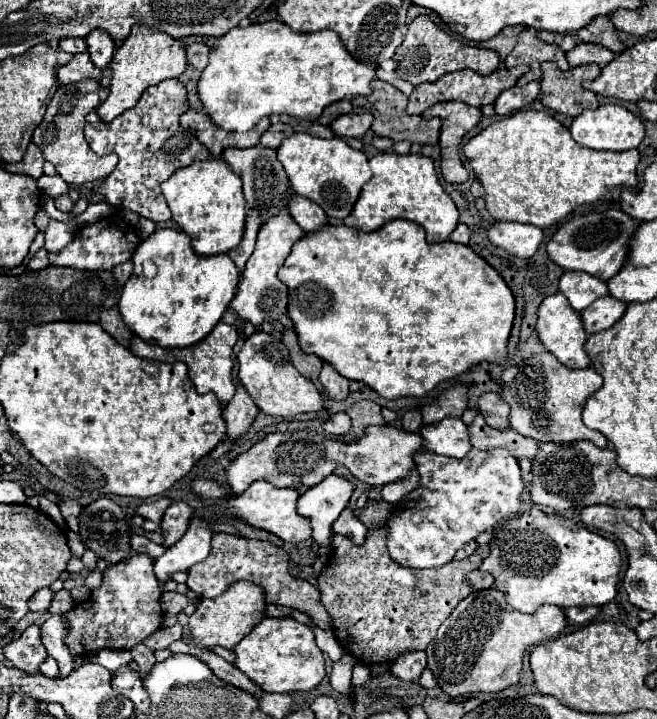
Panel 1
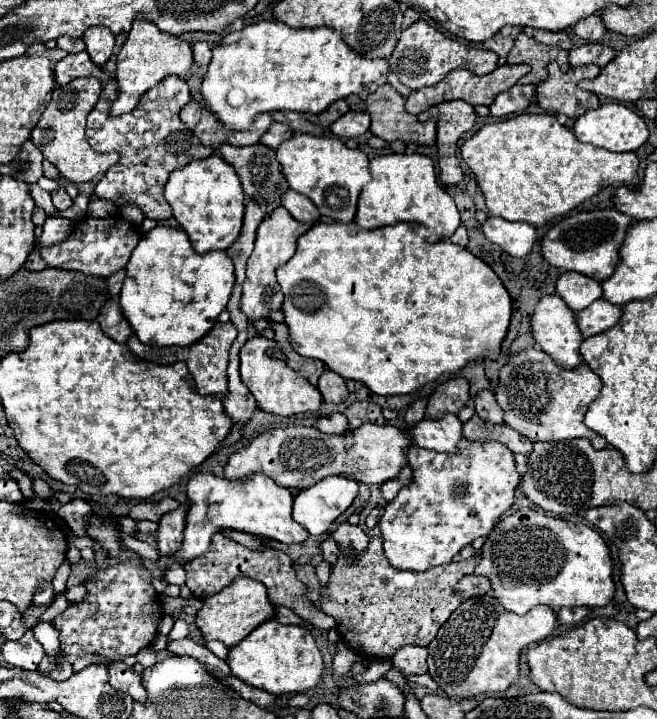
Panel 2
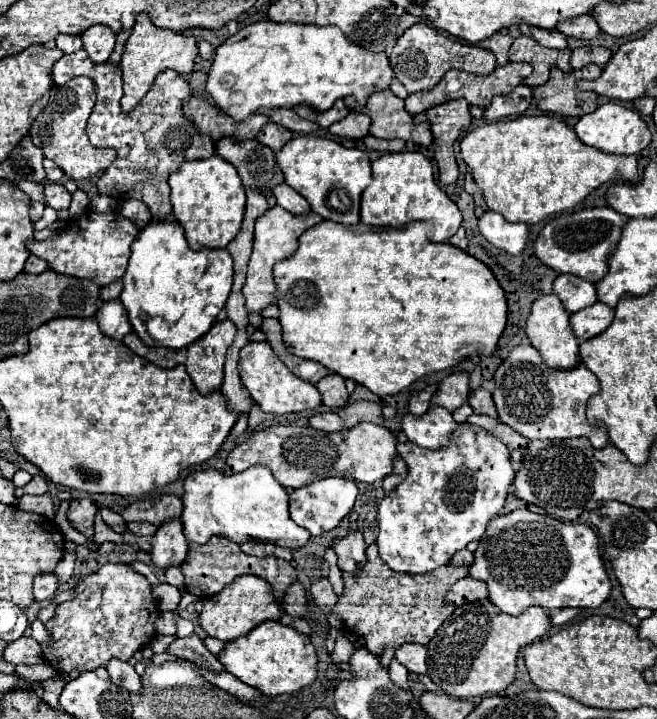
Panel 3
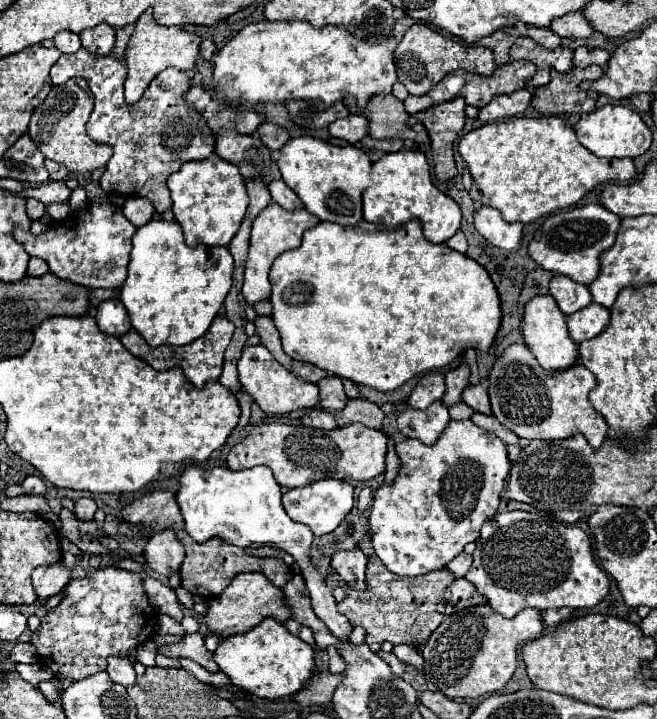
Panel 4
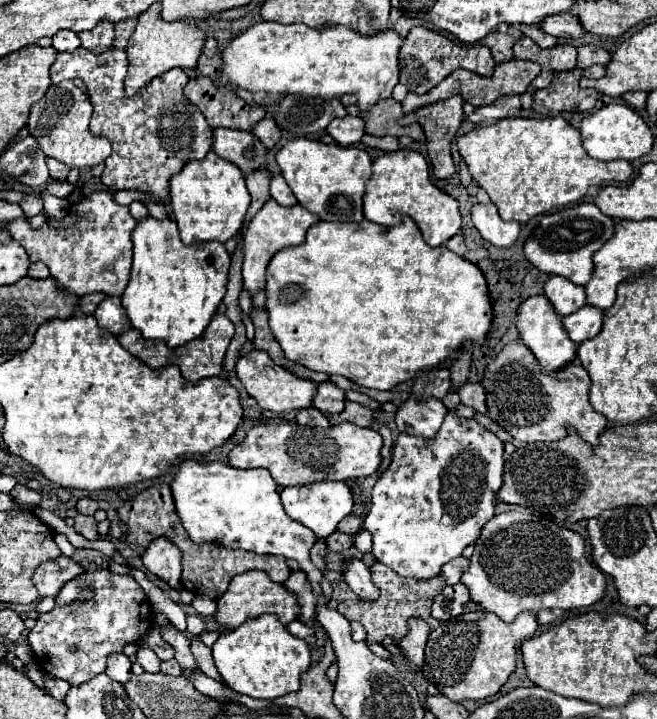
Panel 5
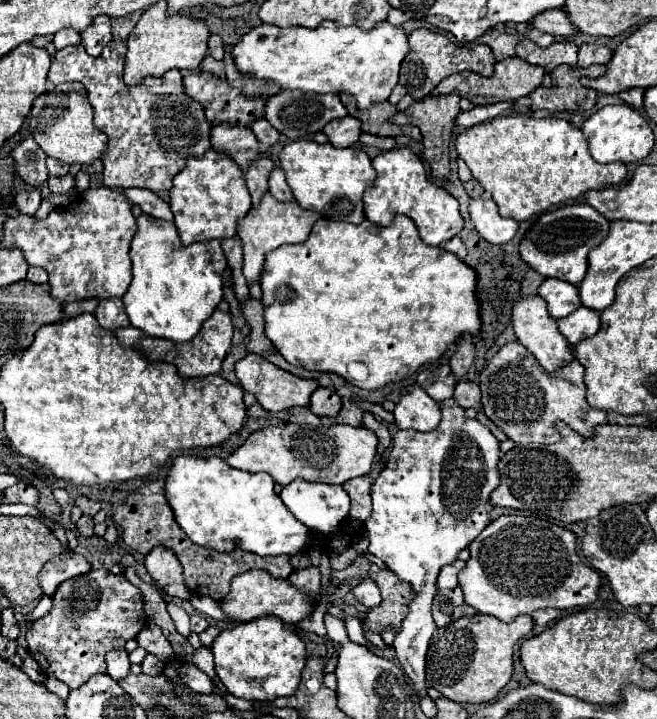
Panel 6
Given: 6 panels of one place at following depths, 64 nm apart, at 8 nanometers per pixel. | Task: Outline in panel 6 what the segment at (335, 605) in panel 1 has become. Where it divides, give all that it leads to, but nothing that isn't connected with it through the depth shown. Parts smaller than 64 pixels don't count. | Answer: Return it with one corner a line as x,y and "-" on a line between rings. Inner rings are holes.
380,570
376,584
382,592
380,608
372,608
366,614
358,616
354,606
344,606
344,614
360,618
364,625
374,632
380,632
384,626
394,626
394,630
398,633
402,620
408,614
408,600
412,600
410,584
404,584
390,570

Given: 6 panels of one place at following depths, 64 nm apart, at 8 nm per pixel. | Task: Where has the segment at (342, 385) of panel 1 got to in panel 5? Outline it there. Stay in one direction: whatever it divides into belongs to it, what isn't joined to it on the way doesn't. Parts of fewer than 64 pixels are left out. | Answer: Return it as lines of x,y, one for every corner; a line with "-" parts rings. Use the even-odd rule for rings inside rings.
332,382
318,384
312,406
324,414
338,414
344,410
344,392

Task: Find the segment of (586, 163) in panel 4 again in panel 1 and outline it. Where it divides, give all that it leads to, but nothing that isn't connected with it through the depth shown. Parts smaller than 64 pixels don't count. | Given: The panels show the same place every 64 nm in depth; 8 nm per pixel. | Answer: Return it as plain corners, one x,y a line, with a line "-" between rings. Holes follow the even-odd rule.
520,110
470,138
464,156
486,192
486,208
494,220
512,220
548,228
566,218
576,206
600,200
616,186
636,188
638,150
608,152
576,144
570,130
546,112

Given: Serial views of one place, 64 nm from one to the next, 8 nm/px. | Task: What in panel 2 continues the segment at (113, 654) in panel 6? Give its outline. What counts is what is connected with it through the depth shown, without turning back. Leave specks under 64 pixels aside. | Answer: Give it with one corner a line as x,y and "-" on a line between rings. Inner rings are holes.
114,662
114,664
108,668
108,674
110,674
110,684
112,684
112,688
130,694
130,696
132,696
134,700
138,700
138,702
144,702
144,700
146,700
146,690
144,690
144,686
142,686
140,676
134,672
134,668
126,666
124,662

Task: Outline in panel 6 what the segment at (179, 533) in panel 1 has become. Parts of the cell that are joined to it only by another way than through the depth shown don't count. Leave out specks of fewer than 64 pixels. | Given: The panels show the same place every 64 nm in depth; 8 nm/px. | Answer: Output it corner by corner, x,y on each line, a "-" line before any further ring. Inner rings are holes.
154,548
148,556
146,556
146,570
152,576
154,584
164,590
164,594
168,594
170,598
180,598
180,600
190,600
190,590
184,584
182,578
182,566
178,562
178,558
166,550
166,548

